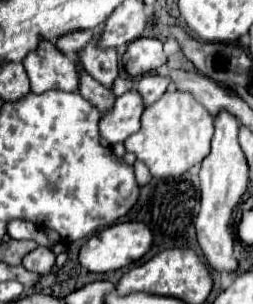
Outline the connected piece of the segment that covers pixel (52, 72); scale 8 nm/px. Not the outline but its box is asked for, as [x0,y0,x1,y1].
[24,41,80,93]

